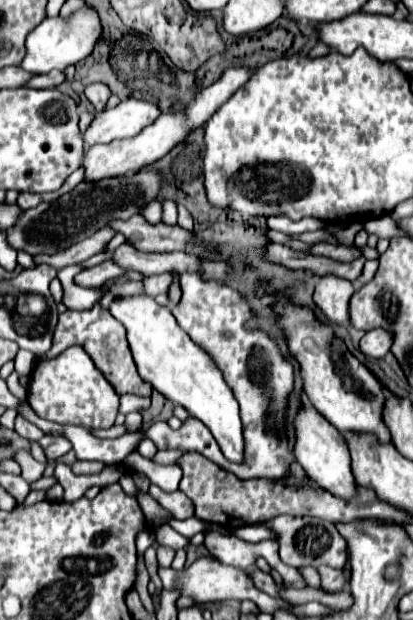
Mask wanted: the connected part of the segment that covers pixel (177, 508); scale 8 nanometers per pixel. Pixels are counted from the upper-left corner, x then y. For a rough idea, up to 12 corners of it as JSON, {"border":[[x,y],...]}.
{"border":[[151,485],[151,495],[175,519],[195,515],[195,505],[181,491],[165,493]]}

